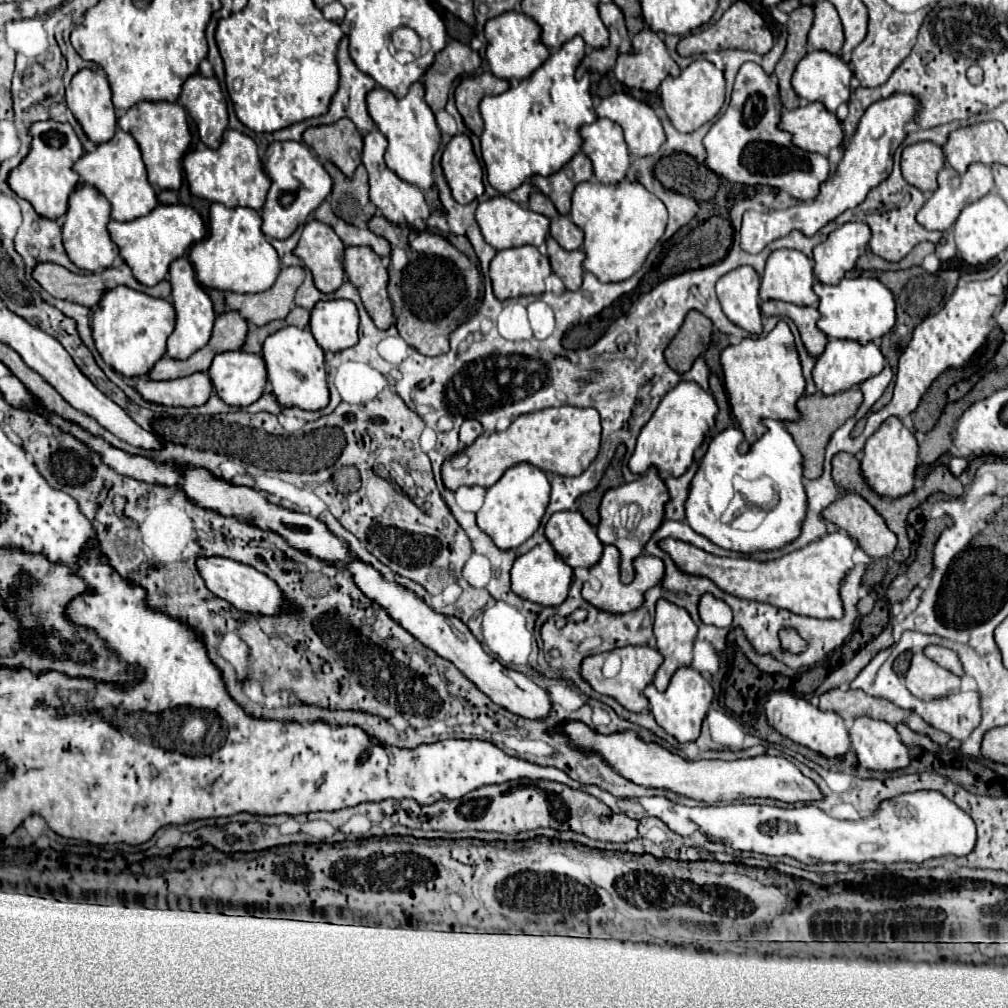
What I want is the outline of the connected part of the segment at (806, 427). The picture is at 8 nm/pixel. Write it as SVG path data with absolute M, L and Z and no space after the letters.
M859 388L843 390L843 392L837 392L837 394L831 394L831 396L813 394L813 396L803 396L799 400L797 406L799 406L799 412L801 412L801 420L799 422L785 422L785 428L793 436L795 444L799 444L799 450L803 452L803 458L805 458L803 476L807 480L819 478L823 474L823 454L825 454L825 448L827 448L833 432L839 426L843 426L851 416L855 416L861 402L863 402L863 394L861 394Z

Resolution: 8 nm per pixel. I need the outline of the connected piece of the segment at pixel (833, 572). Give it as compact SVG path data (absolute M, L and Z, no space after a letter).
M837 530L827 534L801 550L785 554L771 562L757 562L753 558L719 558L693 544L665 538L661 540L661 548L671 554L675 564L693 576L705 576L713 580L723 592L729 592L737 598L767 602L779 608L787 608L795 614L807 614L815 618L843 618L845 608L841 600L841 586L847 578L847 572L855 566L851 560L853 550L857 548L857 540L847 532Z

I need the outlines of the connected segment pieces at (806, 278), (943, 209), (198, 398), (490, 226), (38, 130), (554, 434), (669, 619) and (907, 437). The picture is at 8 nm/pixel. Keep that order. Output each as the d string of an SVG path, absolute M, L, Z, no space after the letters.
M775 250L767 258L767 266L759 289L761 300L783 300L797 306L819 306L813 292L811 260L799 250Z
M971 164L965 174L959 174L959 172L955 172L953 168L945 166L945 168L939 172L939 188L927 198L925 206L919 210L917 222L919 222L921 226L925 226L927 230L945 232L945 230L949 230L949 228L955 224L959 212L961 212L967 204L971 204L971 202L983 198L983 196L989 194L991 190L993 190L993 176L991 176L991 168L989 168L989 166L985 166L985 164Z
M205 372L161 382L151 380L147 376L139 376L135 380L137 380L137 390L145 400L163 406L187 406L187 408L203 406L213 394L211 378Z
M495 196L495 198L481 202L475 218L477 218L477 224L481 228L485 242L491 244L495 250L515 248L515 246L525 246L525 244L541 246L547 238L547 232L549 232L549 218L545 218L543 214L537 214L529 208L519 206L517 202L513 202L507 196Z
M35 122L29 132L33 136L31 150L27 158L11 172L9 184L19 198L25 198L33 204L39 216L55 220L67 212L69 194L75 190L75 184L79 182L79 174L73 170L73 164L83 156L83 146L73 126L67 122Z
M559 406L529 412L519 416L505 432L493 432L479 436L471 446L465 448L469 464L461 470L453 468L449 460L443 462L443 484L449 490L459 486L493 486L507 468L527 462L543 472L553 472L559 476L579 476L595 460L601 442L601 420L595 408L575 408Z
M669 600L657 602L655 638L657 638L657 650L663 656L663 664L659 666L653 684L659 692L667 688L675 670L691 666L695 634L697 626L685 608L679 608Z
M887 418L881 428L867 440L865 456L861 460L863 476L879 496L899 498L915 492L915 468L917 468L917 440L899 418Z

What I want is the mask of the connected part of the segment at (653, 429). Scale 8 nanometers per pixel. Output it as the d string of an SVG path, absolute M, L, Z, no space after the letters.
M679 382L673 390L665 394L653 418L643 426L637 438L635 454L629 460L631 472L643 474L649 470L649 466L655 466L661 472L665 470L673 476L681 476L691 466L693 454L703 444L707 432L715 426L715 416L717 404L709 392L705 392L695 382Z

